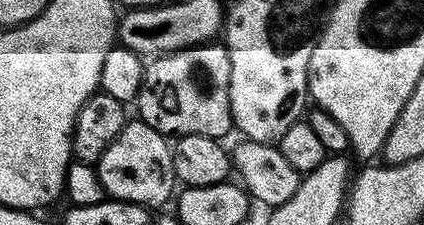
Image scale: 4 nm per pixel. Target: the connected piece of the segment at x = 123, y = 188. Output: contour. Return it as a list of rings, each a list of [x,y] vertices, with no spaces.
[[[141,120],[127,121],[126,127],[108,144],[104,156],[96,164],[103,195],[115,202],[131,202],[137,206],[155,208],[173,199],[176,194],[174,152],[167,135]]]

